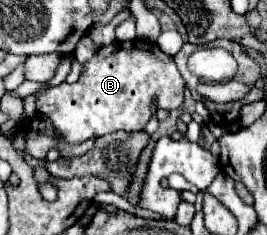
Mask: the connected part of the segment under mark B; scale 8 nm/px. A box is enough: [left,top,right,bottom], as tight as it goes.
[35,40,185,144]

